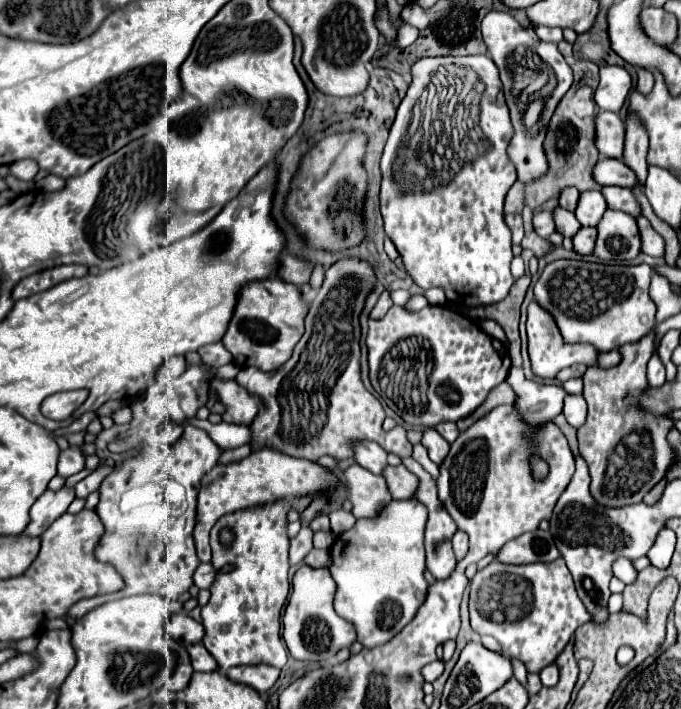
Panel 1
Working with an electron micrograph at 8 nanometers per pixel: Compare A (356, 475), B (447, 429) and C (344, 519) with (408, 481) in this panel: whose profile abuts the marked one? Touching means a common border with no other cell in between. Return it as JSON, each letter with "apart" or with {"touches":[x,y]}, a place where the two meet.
{"A":{"touches":[387,486]},"B":"apart","C":"apart"}

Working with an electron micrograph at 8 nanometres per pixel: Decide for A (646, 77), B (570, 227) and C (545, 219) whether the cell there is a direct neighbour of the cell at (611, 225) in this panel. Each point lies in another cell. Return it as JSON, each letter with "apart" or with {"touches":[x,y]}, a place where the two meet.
{"A":"apart","B":"apart","C":"apart"}

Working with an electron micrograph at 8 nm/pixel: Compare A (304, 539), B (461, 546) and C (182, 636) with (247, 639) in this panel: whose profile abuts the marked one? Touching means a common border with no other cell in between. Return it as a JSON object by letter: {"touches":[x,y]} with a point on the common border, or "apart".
{"A":{"touches":[287,552]},"B":"apart","C":{"touches":[204,628]}}

